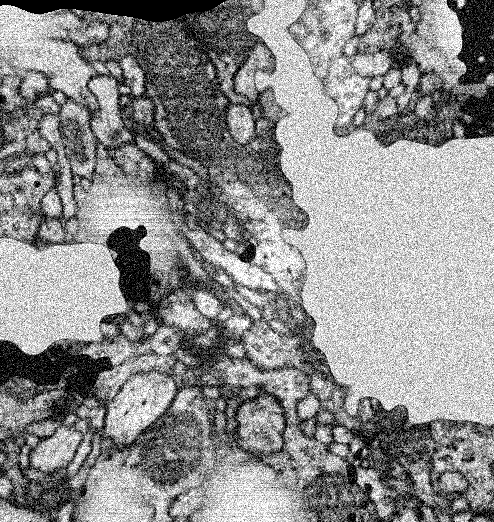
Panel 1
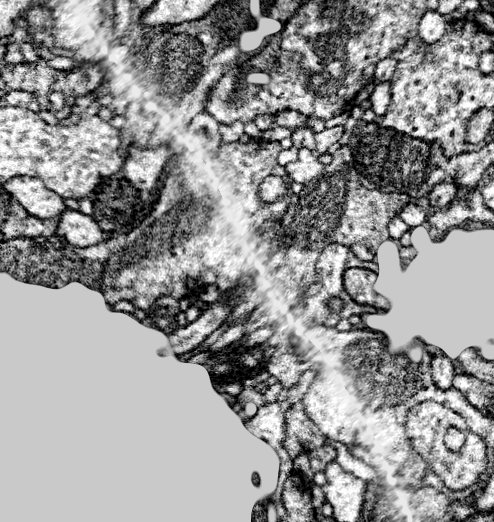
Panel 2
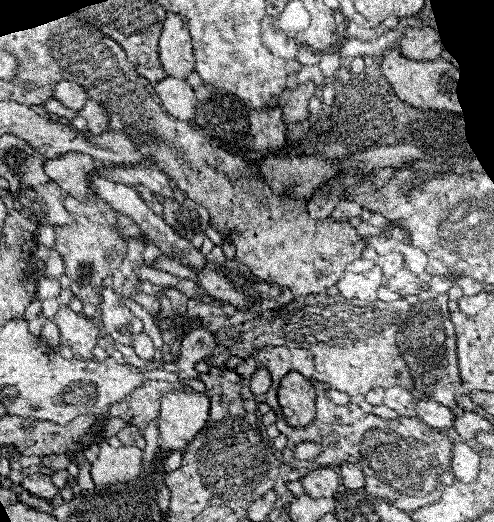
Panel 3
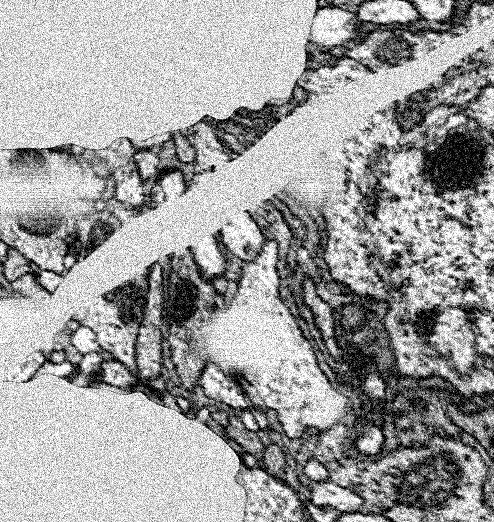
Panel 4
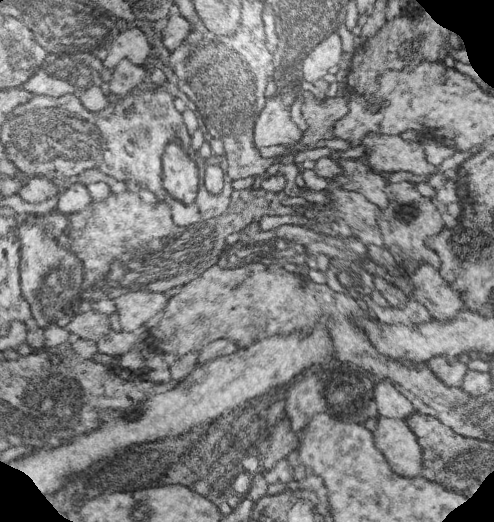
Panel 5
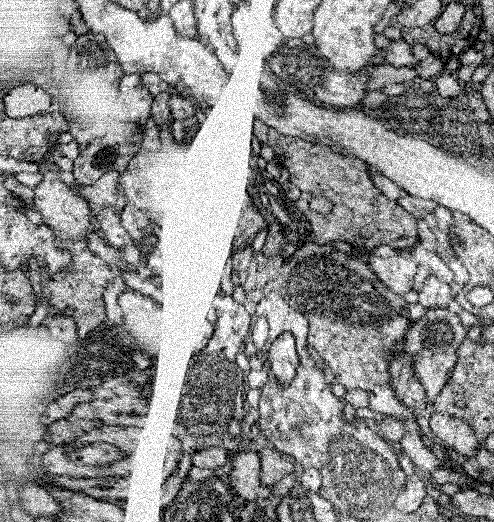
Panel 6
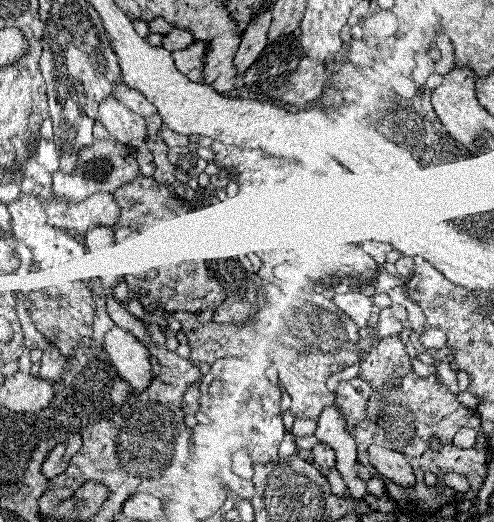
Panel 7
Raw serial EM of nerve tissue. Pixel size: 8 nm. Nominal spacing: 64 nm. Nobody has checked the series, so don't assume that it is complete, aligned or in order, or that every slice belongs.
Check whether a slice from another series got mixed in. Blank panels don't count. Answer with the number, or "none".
4

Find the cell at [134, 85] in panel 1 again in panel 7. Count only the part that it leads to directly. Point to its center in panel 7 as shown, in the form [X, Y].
[179, 41]

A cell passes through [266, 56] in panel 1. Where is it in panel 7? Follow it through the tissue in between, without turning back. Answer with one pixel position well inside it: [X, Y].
[291, 4]

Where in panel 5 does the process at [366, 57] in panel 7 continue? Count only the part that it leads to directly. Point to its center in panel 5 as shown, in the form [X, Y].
[282, 472]

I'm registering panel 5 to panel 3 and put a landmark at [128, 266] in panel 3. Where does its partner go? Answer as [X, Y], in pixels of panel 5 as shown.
[370, 221]

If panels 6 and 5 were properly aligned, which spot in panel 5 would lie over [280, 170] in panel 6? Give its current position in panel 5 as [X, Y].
[295, 273]

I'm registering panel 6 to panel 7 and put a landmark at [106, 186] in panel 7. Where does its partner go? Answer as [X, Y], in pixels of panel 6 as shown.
[118, 168]

